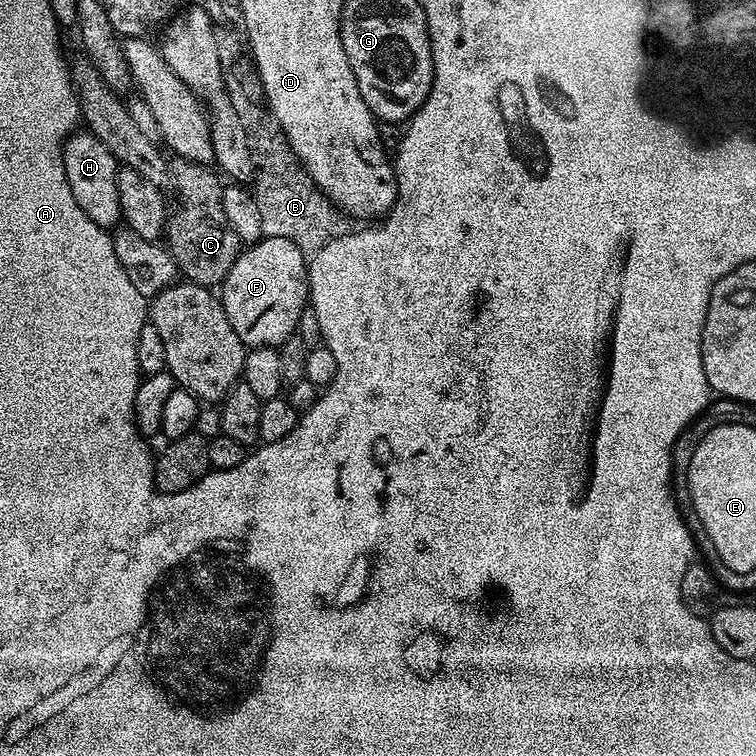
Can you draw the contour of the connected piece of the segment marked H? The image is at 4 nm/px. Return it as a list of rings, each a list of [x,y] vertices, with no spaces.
[[[77,130],[64,144],[64,169],[70,194],[74,194],[74,202],[82,206],[86,218],[90,218],[90,222],[98,222],[98,226],[103,228],[115,229],[122,220],[116,177],[118,157],[110,154],[110,150],[106,150],[106,146],[102,146],[102,142],[98,142],[98,138],[91,132]]]

